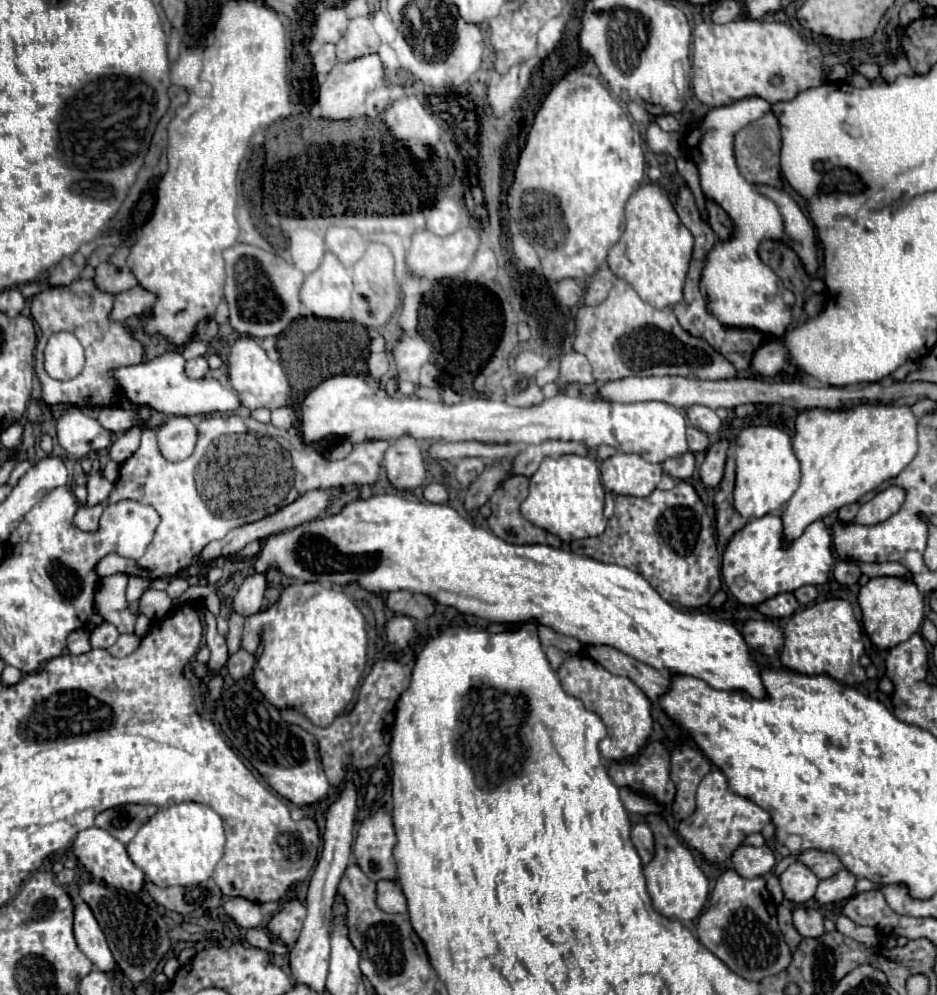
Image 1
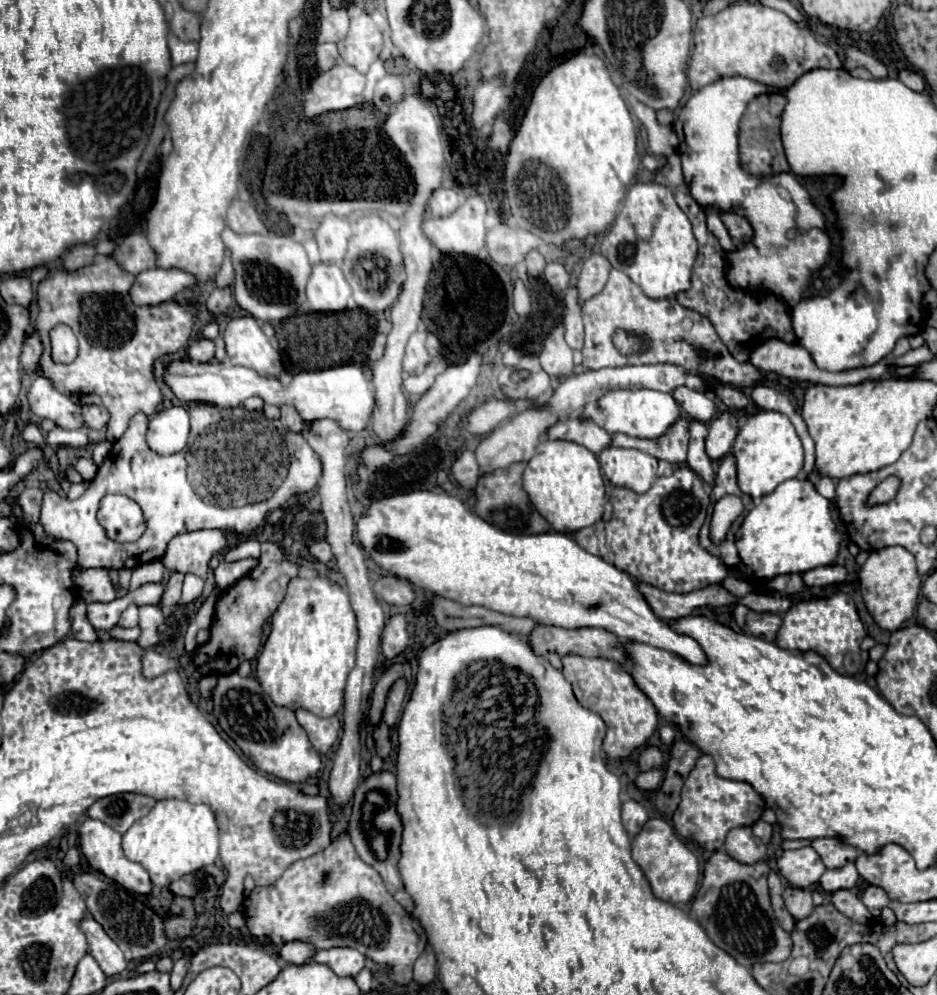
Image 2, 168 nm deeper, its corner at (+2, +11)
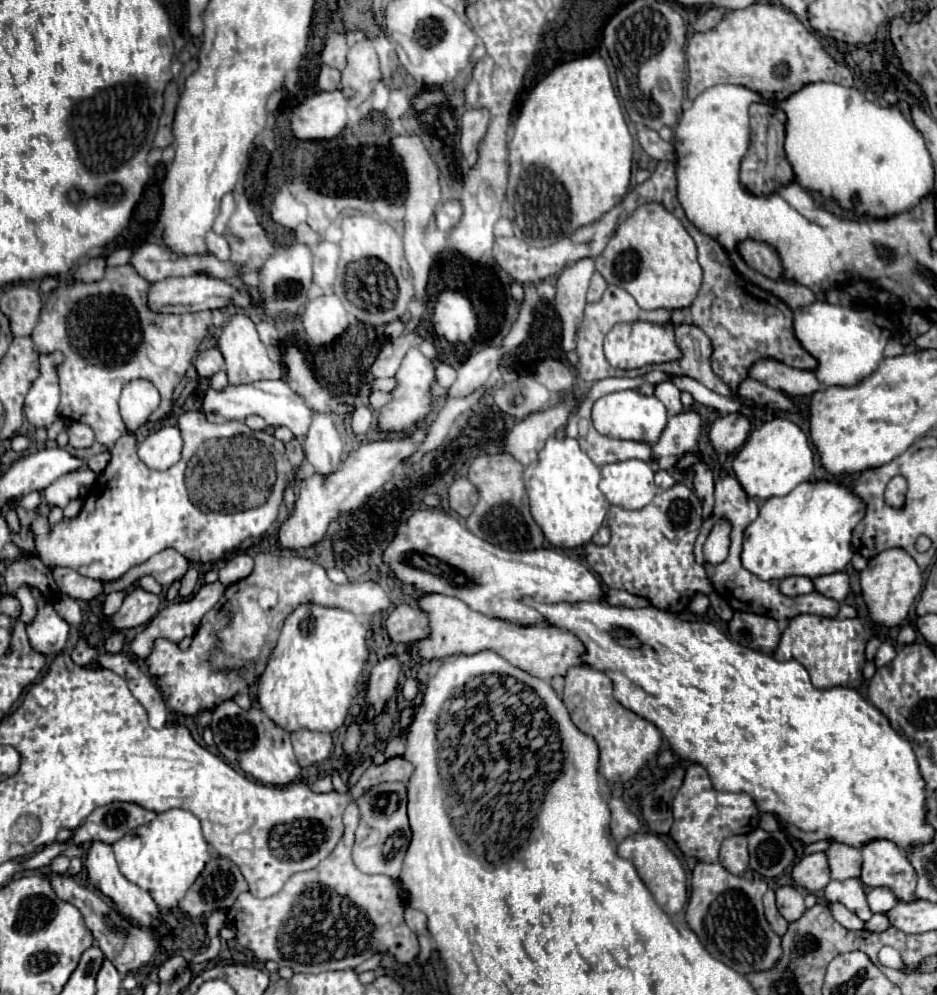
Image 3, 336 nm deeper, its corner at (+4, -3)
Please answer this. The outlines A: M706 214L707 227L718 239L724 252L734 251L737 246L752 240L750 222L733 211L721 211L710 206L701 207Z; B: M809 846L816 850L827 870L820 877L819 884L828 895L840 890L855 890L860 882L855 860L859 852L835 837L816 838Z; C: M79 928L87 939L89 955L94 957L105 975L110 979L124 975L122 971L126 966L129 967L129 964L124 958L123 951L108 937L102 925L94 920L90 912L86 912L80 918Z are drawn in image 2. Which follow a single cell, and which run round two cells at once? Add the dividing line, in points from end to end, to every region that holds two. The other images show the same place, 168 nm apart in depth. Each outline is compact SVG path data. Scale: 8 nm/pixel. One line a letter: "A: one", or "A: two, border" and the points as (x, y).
A: two, border (719, 210), (719, 219), (736, 246)
B: two, border (854, 862), (850, 860), (839, 867), (827, 869)
C: one

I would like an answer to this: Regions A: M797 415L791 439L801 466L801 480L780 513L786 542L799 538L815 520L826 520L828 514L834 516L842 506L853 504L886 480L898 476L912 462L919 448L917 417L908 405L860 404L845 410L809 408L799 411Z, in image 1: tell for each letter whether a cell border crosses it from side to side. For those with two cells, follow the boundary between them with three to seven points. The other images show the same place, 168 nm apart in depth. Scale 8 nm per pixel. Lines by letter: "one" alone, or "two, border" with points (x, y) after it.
A: one

